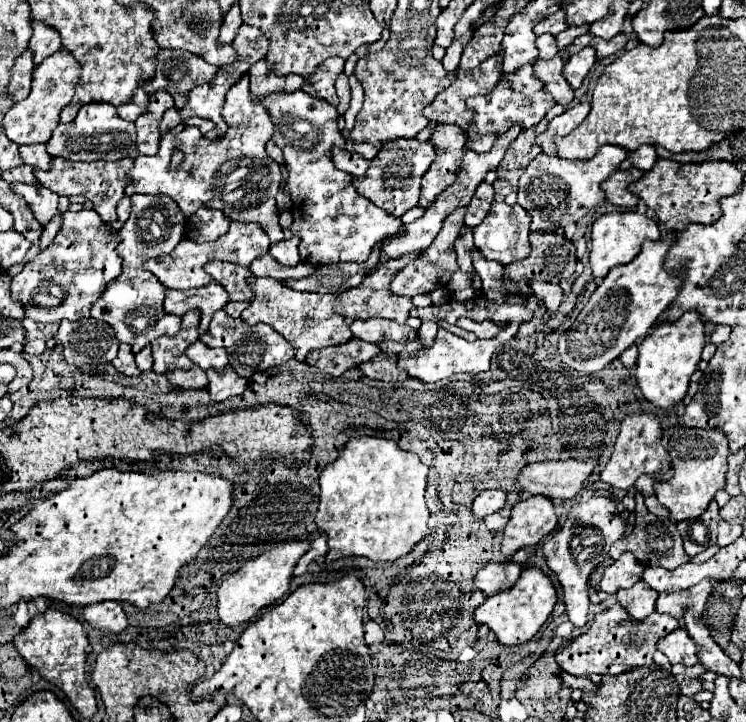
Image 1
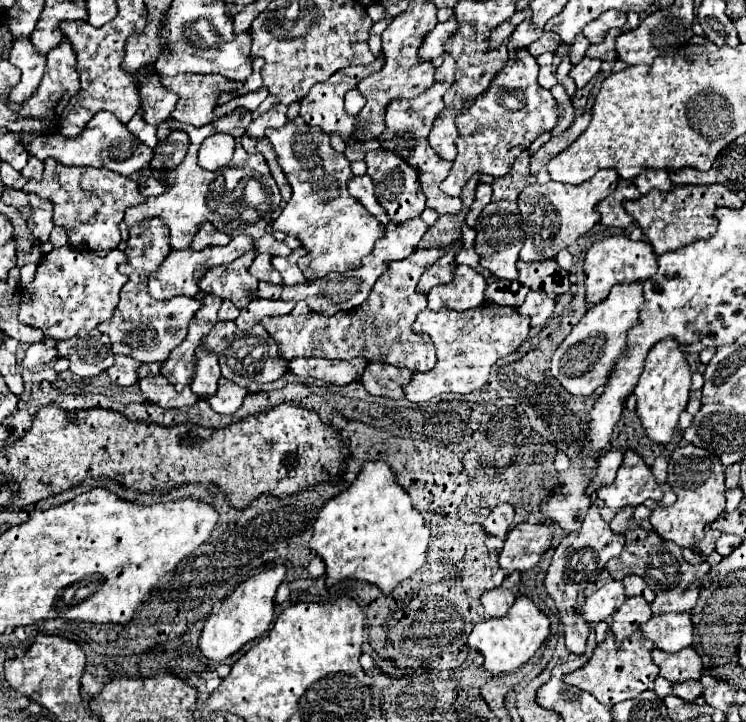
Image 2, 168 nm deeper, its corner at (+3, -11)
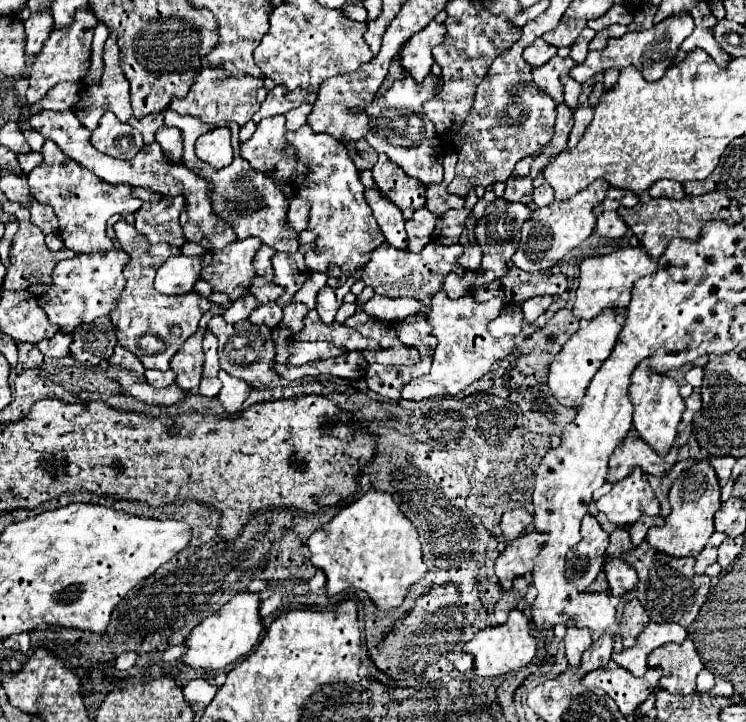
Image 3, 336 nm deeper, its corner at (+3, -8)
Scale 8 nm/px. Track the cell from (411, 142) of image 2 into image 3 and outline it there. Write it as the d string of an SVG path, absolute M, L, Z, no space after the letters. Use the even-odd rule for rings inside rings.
M407 74L402 80L396 80L388 92L384 92L384 100L376 104L376 100L368 106L368 116L372 120L372 128L368 128L366 142L376 150L384 152L392 162L400 164L408 176L422 180L426 186L432 182L442 182L444 168L442 158L446 154L440 136L436 134L434 124L422 110L422 104L434 96L436 78L428 76L422 86L418 86Z

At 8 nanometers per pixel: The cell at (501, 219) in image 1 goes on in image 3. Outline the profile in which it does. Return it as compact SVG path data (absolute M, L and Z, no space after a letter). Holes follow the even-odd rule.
M496 198L492 204L488 204L484 218L480 218L476 228L474 228L476 242L484 254L482 270L492 270L496 274L496 278L502 278L508 274L506 262L512 258L512 254L518 248L520 228L524 224L524 220L528 220L528 216L532 216L532 210L526 204L512 204L512 202L502 200L502 198Z

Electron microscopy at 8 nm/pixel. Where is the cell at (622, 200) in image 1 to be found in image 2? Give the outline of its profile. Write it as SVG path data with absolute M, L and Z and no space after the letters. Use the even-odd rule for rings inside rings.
M622 181L622 191L616 191L612 195L608 195L606 199L602 199L596 205L598 213L602 215L600 223L610 225L610 227L620 227L620 229L626 229L630 223L634 223L634 219L626 213L624 205L622 205L630 187L632 187L632 181ZM624 187L626 187L626 191L624 191Z

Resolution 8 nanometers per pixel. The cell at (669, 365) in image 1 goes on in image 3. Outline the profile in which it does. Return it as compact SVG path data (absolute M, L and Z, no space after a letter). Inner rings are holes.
M644 360L630 376L630 402L634 406L634 428L640 434L640 438L660 456L666 456L668 450L674 444L676 432L678 432L678 424L684 412L684 400L678 394L678 382L672 380L670 376L660 376L660 374L652 374L644 364L648 360Z

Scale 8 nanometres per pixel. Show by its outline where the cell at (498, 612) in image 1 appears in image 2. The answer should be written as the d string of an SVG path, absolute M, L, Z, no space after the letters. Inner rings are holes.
M518 595L514 605L508 609L504 617L492 617L486 621L480 621L474 625L472 633L468 635L468 647L478 649L484 655L484 667L492 673L506 673L514 671L520 665L524 665L538 647L546 641L550 633L550 621L548 617L534 605L534 601L526 595Z

